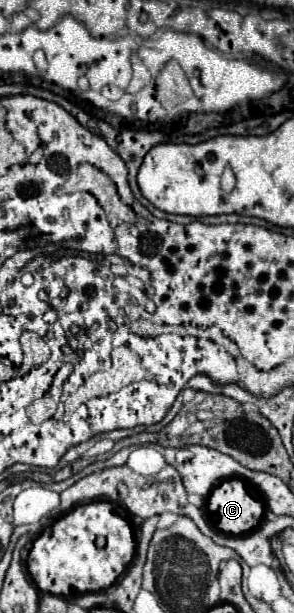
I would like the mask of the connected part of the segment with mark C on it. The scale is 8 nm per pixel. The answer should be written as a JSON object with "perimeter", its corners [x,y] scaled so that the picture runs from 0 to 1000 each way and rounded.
{"perimeter":[[[786,780],[718,803],[704,812],[704,835],[738,865],[813,874],[888,855],[901,822],[840,806],[827,783]]]}

